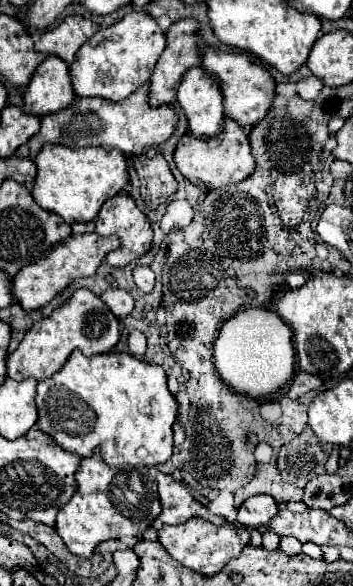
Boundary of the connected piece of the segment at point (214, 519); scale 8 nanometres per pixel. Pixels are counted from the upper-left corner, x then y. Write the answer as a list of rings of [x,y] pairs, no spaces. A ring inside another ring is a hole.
[[[159,473],[157,483],[159,483],[159,497],[163,501],[163,513],[159,515],[161,523],[177,525],[177,523],[185,523],[193,517],[201,517],[217,527],[223,527],[225,523],[231,525],[231,521],[227,521],[225,517],[213,515],[203,503],[193,499],[191,491],[183,483],[175,481],[171,475]]]

